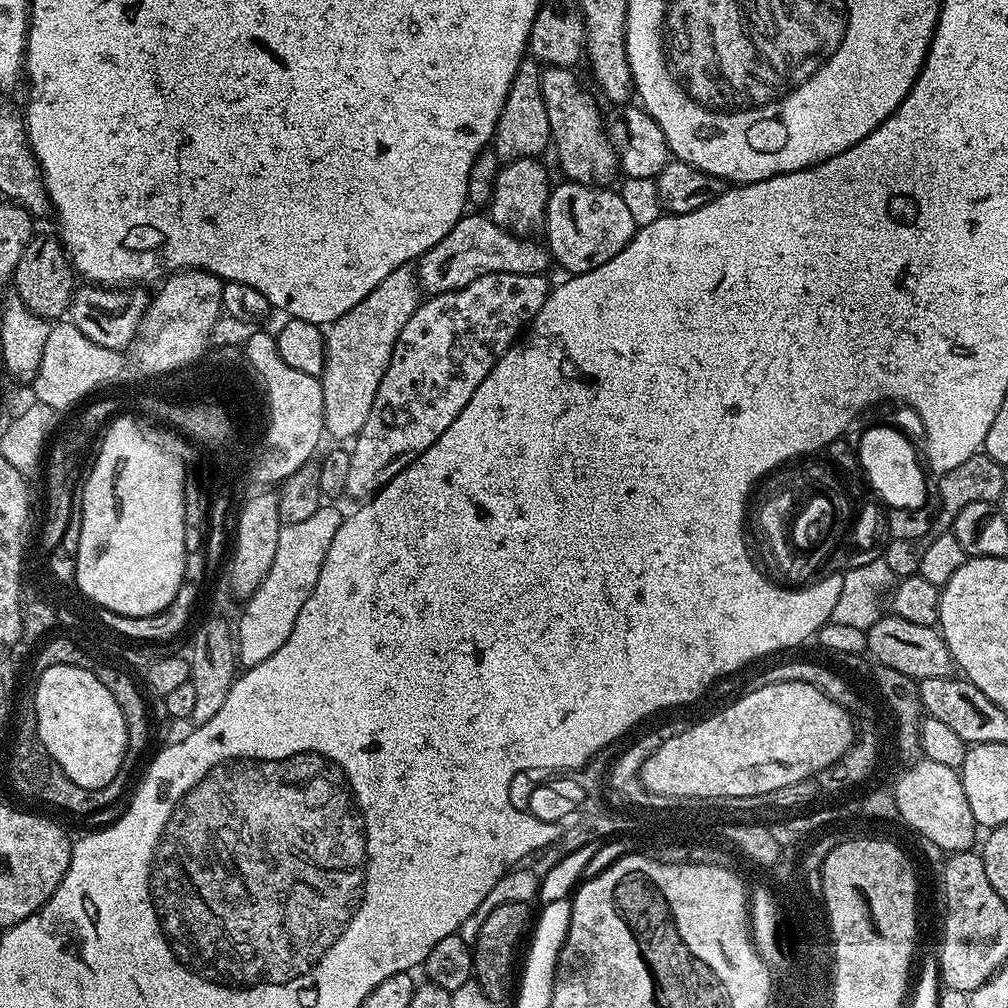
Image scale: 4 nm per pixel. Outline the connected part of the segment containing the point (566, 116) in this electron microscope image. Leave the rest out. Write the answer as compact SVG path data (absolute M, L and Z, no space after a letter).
M555 66L545 67L540 73L542 98L550 118L551 143L554 152L556 148L556 160L571 183L608 186L618 176L616 152L608 140L605 121L600 121L600 112L591 94L584 92L574 73L572 68Z

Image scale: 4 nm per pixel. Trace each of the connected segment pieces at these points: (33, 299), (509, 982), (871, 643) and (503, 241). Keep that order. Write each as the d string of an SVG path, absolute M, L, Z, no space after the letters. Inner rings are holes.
M36 234L26 246L26 250L22 250L22 258L18 258L18 266L14 270L11 283L16 284L15 295L22 298L22 302L31 312L38 314L43 320L56 322L72 307L72 276L74 277L72 262L68 259L68 253L64 251L64 244L59 235Z
M506 902L482 922L476 935L476 943L471 949L473 958L473 973L475 983L488 997L497 1002L511 997L514 992L514 977L518 972L518 957L522 952L522 945L530 932L530 925L534 920L534 912L528 909L525 902ZM520 943L521 948L520 948ZM516 955L517 960L516 960Z
M884 614L873 622L866 635L867 651L876 655L875 663L890 670L899 670L911 680L919 682L926 678L942 678L953 671L952 655L935 627L915 624L895 614Z
M465 214L462 219L418 261L418 283L428 296L446 294L454 290L462 290L462 286L470 286L478 278L486 274L530 274L539 276L547 273L550 265L550 253L543 243L535 244L532 238L515 236L499 228L487 215L472 216Z

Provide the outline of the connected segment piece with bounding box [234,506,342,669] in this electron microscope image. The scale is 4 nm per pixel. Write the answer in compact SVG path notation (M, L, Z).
M321 506L303 522L284 524L281 527L274 562L266 578L262 578L258 588L243 601L244 613L240 621L234 624L236 658L241 669L253 668L258 666L258 662L266 662L266 658L270 658L270 654L274 654L274 650L280 649L282 642L290 638L298 610L302 610L302 602L310 598L314 582L318 582L318 570L322 562L326 562L326 550L330 550L330 542L334 542L334 534L338 534L341 519L342 512L338 509Z

